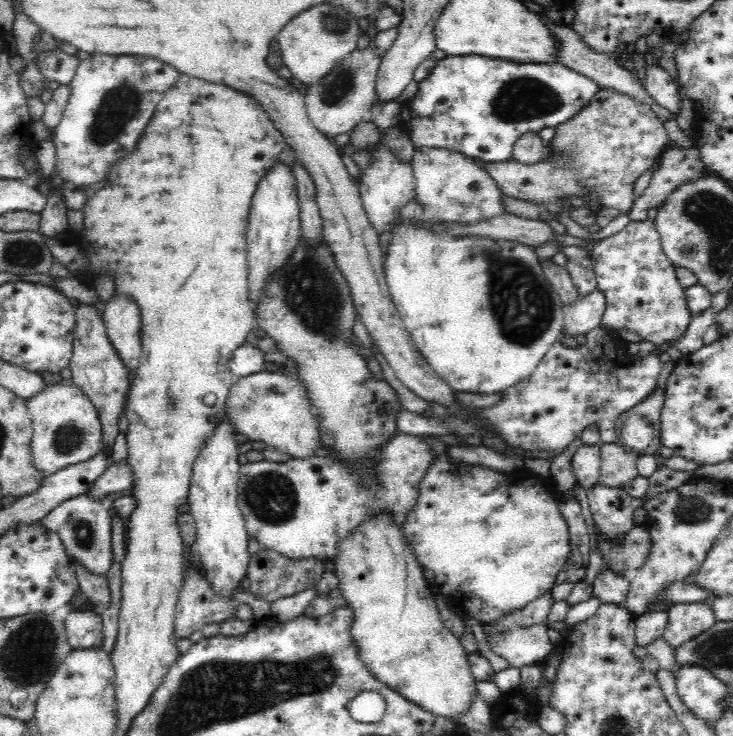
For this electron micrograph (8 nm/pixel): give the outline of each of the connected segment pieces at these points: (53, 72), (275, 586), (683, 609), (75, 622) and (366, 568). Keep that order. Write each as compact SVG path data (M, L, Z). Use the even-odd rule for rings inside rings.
M61 49L49 53L40 53L37 56L37 64L39 64L46 80L56 80L61 85L69 84L76 74L80 61L76 56L70 56Z
M261 548L261 551L249 558L247 568L249 592L267 603L285 596L292 596L308 588L315 588L324 572L323 561L314 558L291 559L276 551Z
M706 603L673 604L666 614L667 626L661 638L673 649L694 640L716 623L712 607Z
M91 603L74 606L63 622L73 649L101 647L104 624L99 608Z
M380 515L369 521L364 521L358 528L353 530L351 535L348 535L337 544L337 548L339 549L337 555L333 558L336 562L336 568L333 573L338 577L339 589L341 590L341 595L346 598L346 606L353 610L354 624L352 624L352 639L354 639L354 643L358 645L360 661L368 667L368 671L372 672L372 675L380 682L383 682L384 685L398 692L404 699L410 701L410 703L420 706L423 710L431 712L434 716L445 716L446 718L456 720L472 708L472 702L474 702L474 698L478 696L477 681L474 675L472 675L468 661L469 654L466 653L462 647L461 640L453 636L452 632L443 626L440 613L438 613L438 609L436 609L436 603L432 600L433 594L428 591L428 585L426 585L425 577L422 575L422 566L416 561L416 557L414 557L414 553L412 553L412 549L410 545L408 545L408 541L406 541L406 537L404 537L404 533L402 532L403 529L400 529L396 523L392 523L390 517L386 517L386 515Z

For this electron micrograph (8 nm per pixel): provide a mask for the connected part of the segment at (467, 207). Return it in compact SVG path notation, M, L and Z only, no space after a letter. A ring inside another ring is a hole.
M430 148L418 149L414 152L411 167L415 181L414 200L422 207L426 221L441 224L462 224L463 226L472 226L478 222L488 222L496 216L506 214L502 198L505 196L496 182L486 173L476 162L461 153L448 149Z

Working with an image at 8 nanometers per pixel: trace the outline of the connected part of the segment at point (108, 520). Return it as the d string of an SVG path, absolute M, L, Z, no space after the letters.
M80 495L56 505L41 523L52 532L57 532L72 562L105 578L113 563L112 519L106 503L98 502L88 495Z

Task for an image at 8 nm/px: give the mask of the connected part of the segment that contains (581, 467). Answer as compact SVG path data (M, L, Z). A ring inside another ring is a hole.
M598 443L584 444L573 454L571 468L575 473L575 478L586 490L599 480L601 463L601 448Z

